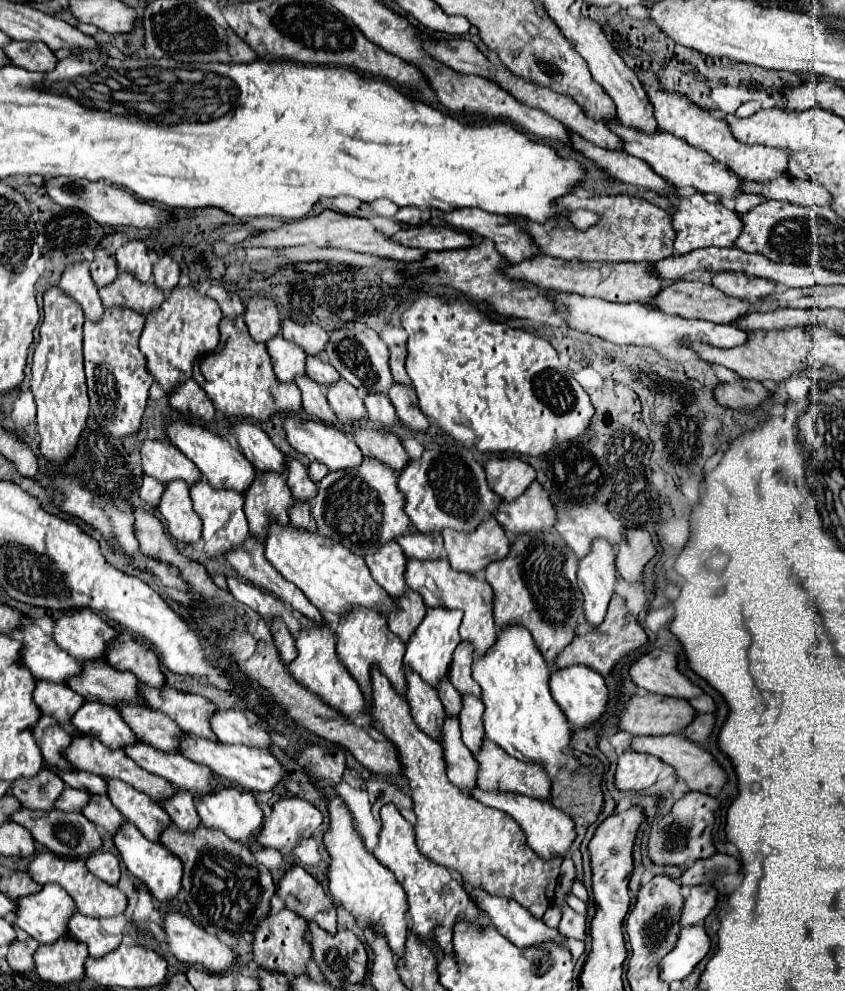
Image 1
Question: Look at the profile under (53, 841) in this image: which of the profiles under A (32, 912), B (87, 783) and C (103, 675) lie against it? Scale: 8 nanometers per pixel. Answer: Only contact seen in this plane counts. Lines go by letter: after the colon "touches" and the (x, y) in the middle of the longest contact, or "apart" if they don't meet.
A: apart
B: apart
C: apart

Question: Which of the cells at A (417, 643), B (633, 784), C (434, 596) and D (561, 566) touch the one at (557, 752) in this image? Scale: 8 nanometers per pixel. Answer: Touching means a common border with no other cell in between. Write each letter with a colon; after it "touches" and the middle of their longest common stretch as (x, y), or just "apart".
A: apart
B: apart
C: touches (489, 647)
D: touches (533, 642)

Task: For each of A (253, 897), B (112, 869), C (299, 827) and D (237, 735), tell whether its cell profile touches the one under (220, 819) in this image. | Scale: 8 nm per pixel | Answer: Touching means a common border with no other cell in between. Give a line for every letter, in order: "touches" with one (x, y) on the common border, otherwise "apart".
A: touches (226, 835)
B: apart
C: touches (261, 830)
D: apart

